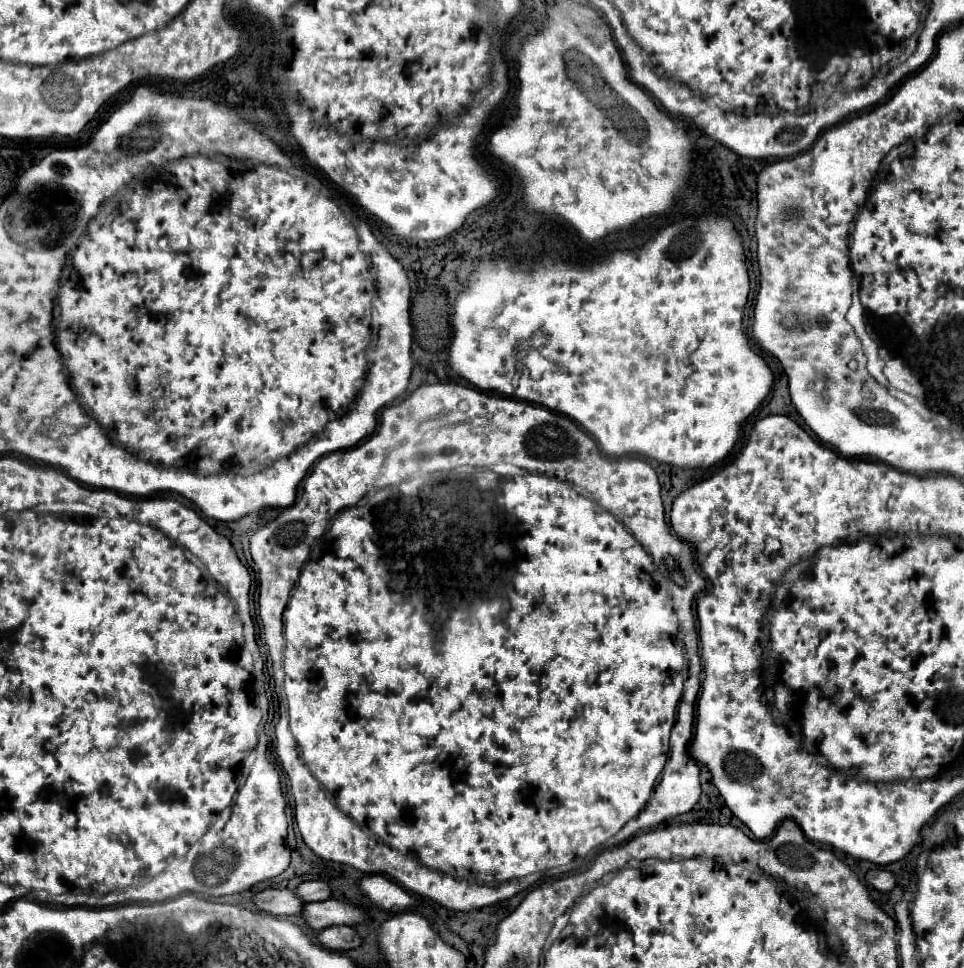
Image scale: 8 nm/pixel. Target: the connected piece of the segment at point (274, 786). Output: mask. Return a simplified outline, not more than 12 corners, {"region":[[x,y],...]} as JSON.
{"region":[[261,749],[217,833],[149,901],[241,893],[283,873],[287,803]]}

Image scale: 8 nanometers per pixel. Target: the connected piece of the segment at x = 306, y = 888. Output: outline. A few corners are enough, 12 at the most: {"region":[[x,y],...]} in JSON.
{"region":[[305,881],[295,891],[305,903],[331,897],[329,883]]}

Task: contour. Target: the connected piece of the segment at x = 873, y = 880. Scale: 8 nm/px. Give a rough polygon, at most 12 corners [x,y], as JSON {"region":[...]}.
{"region":[[871,869],[865,879],[885,893],[895,887],[895,875]]}

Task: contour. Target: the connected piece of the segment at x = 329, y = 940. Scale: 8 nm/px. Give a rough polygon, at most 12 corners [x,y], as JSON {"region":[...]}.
{"region":[[337,925],[319,933],[319,943],[333,951],[361,945],[353,927]]}

